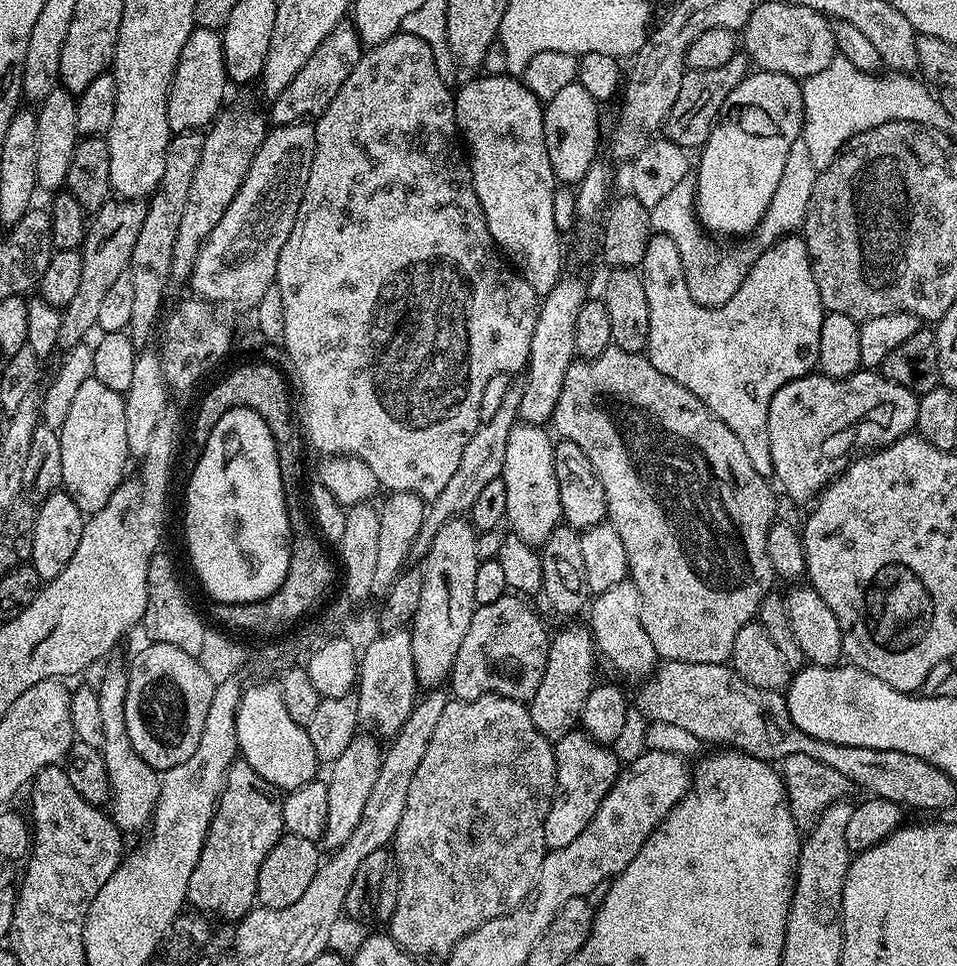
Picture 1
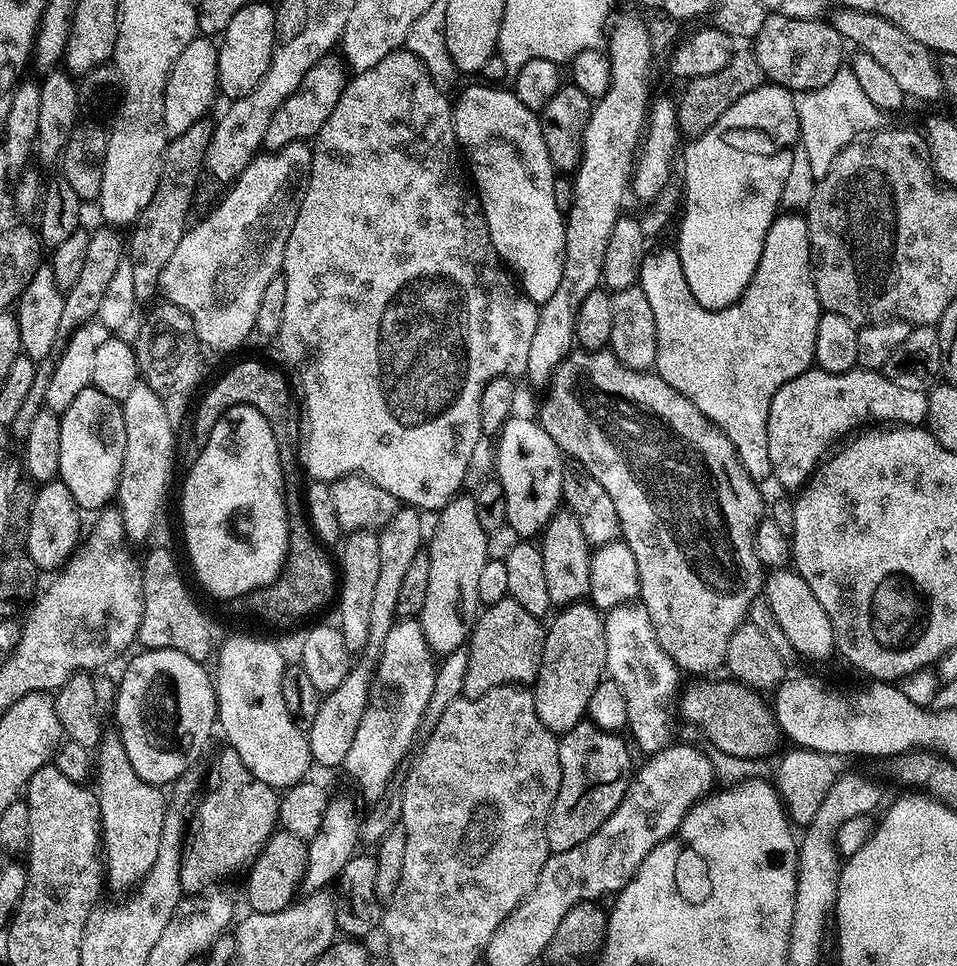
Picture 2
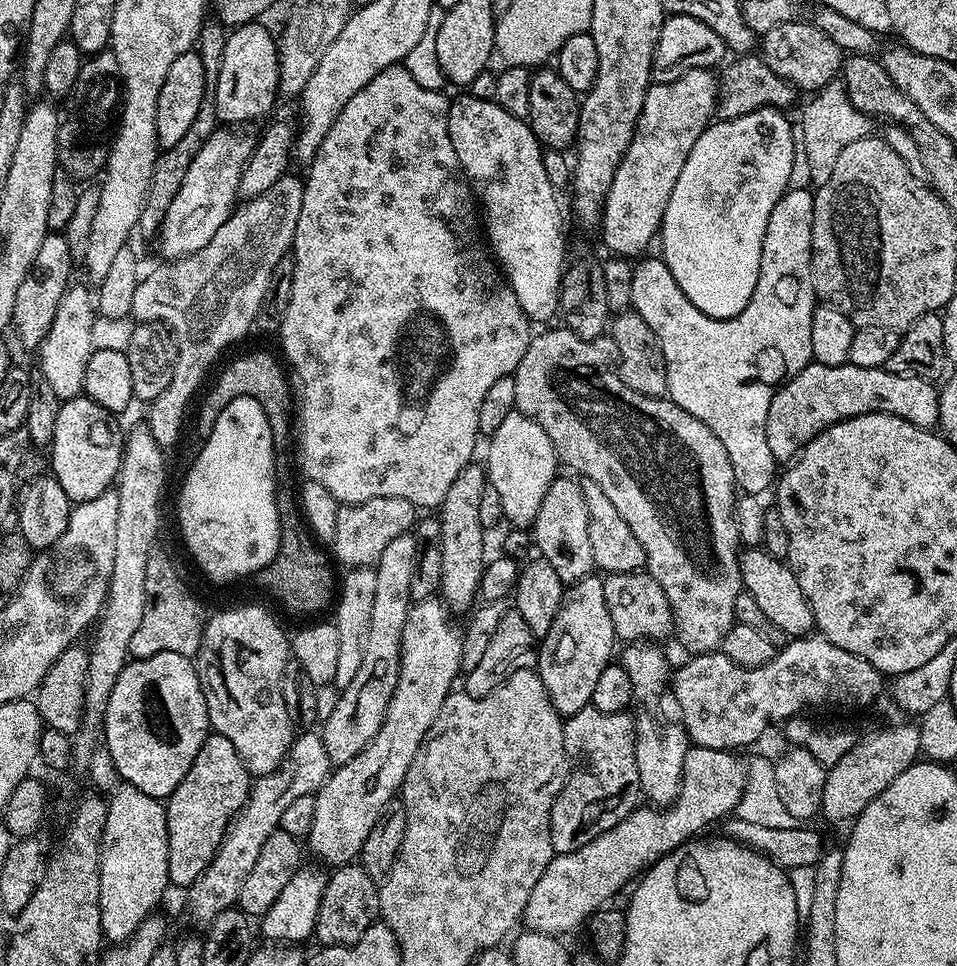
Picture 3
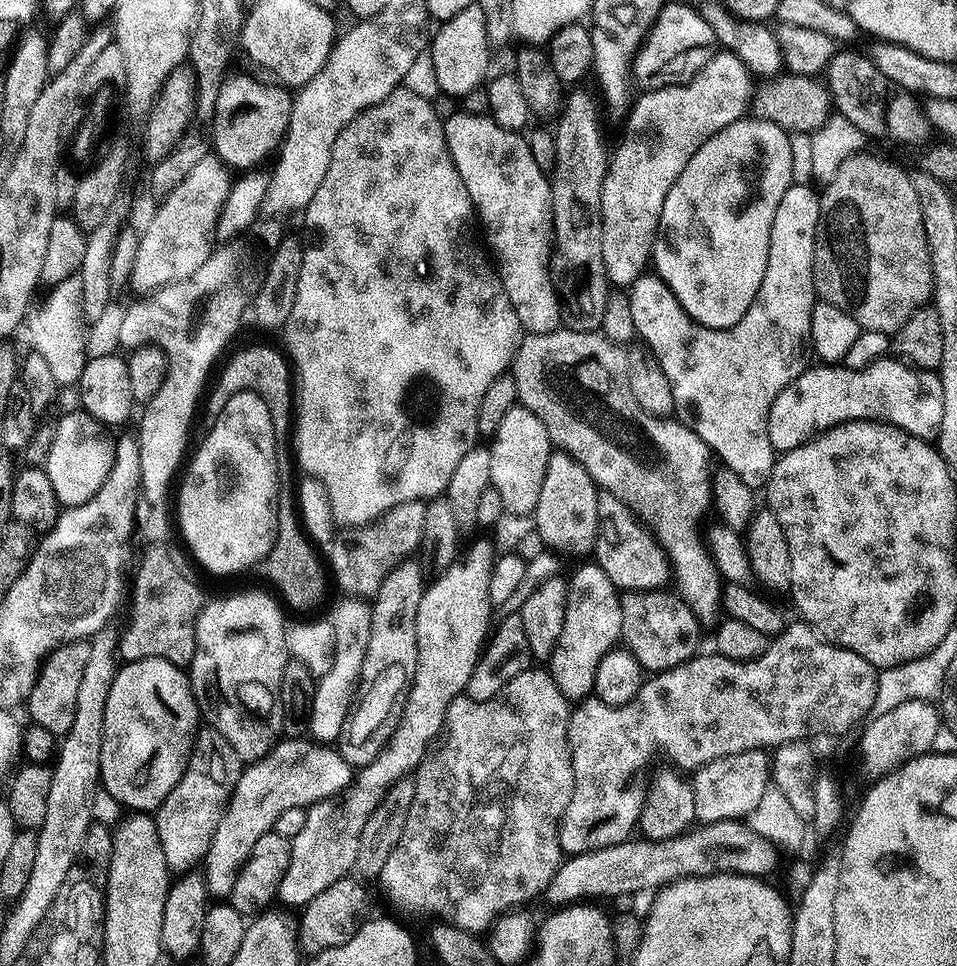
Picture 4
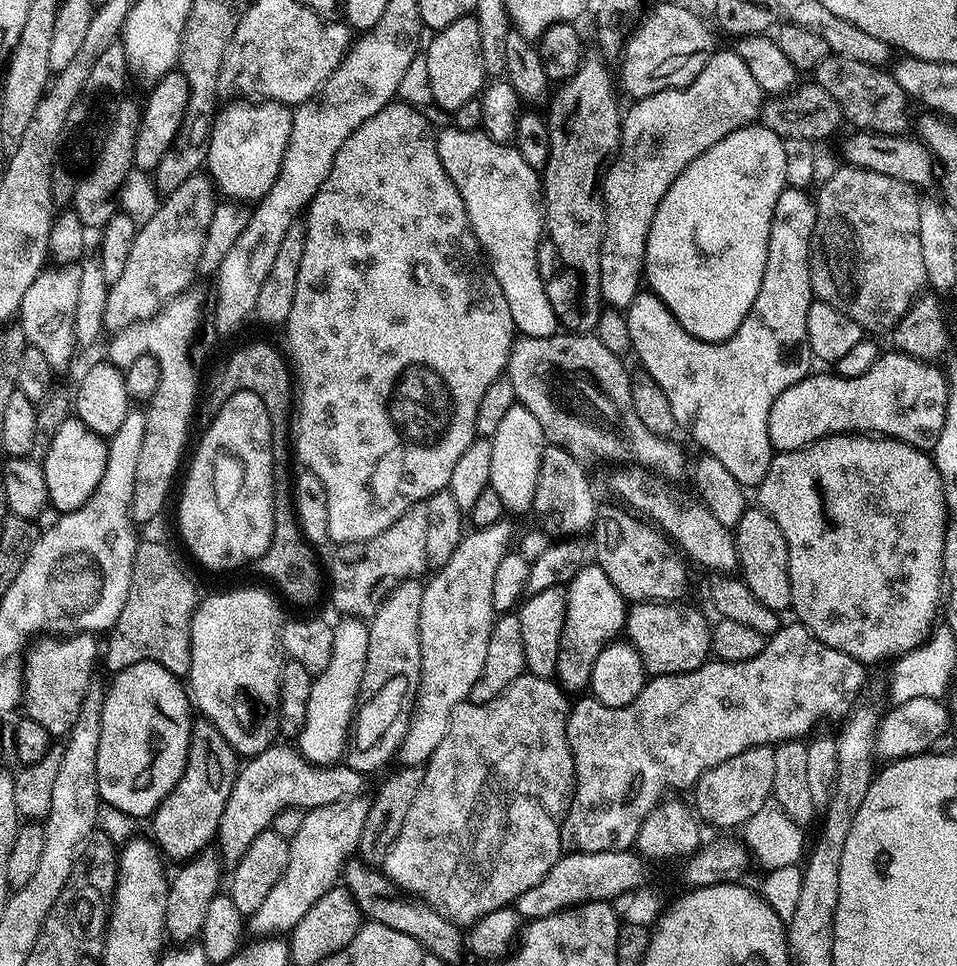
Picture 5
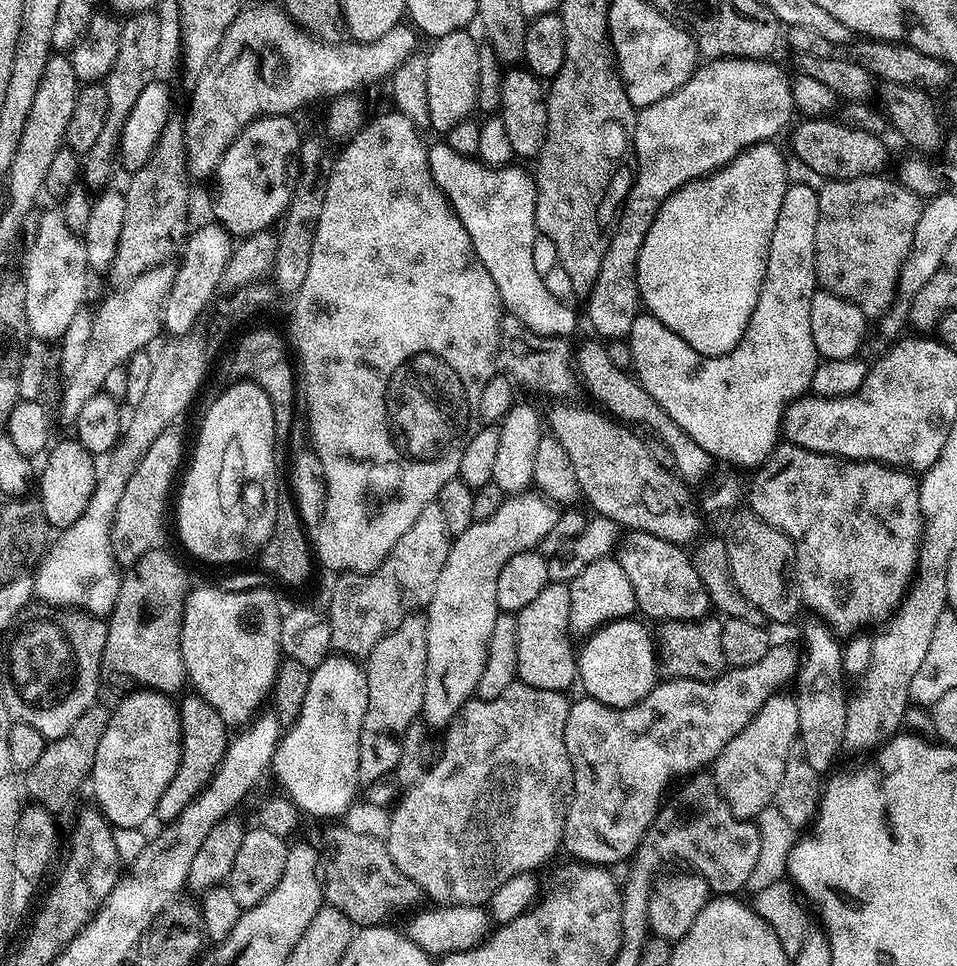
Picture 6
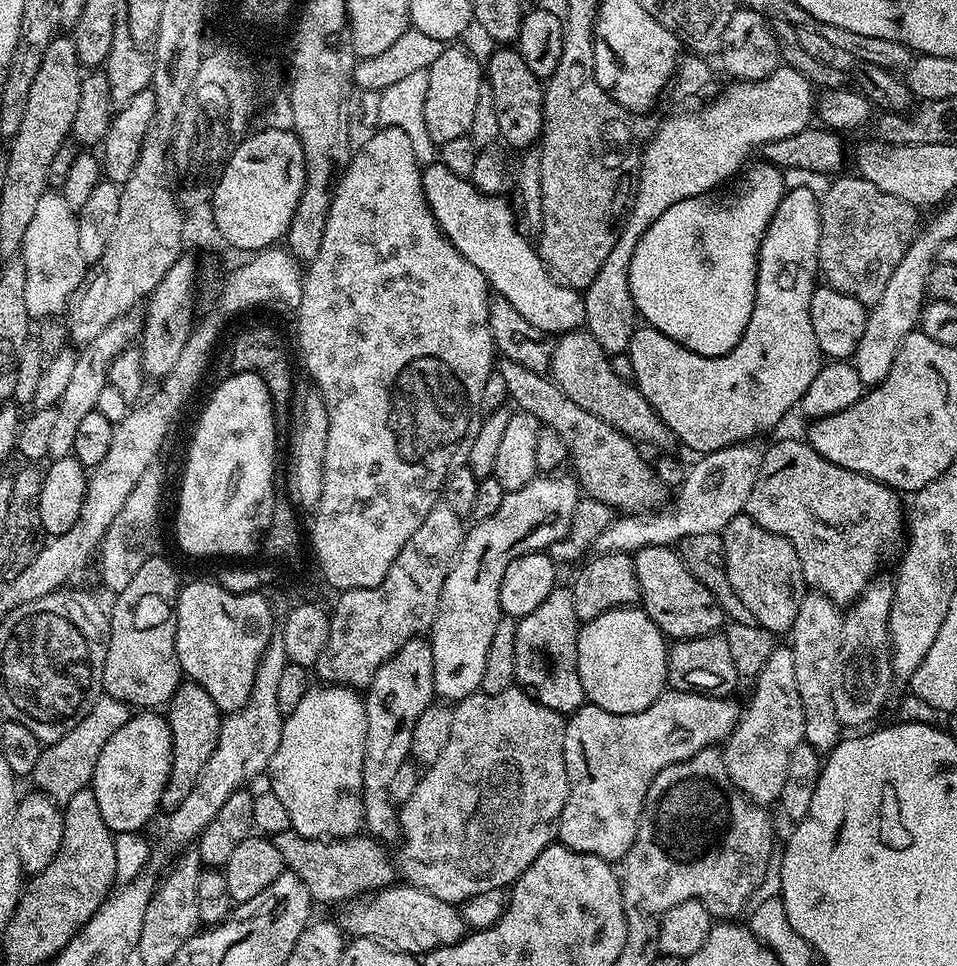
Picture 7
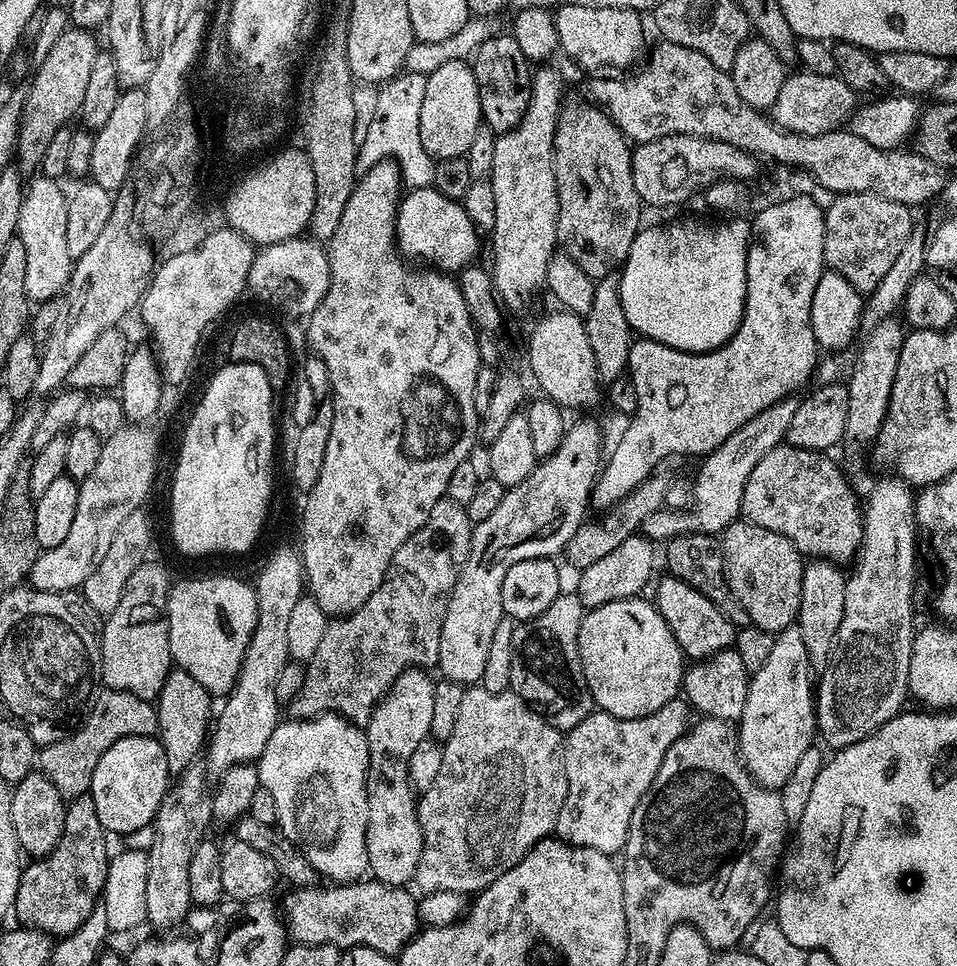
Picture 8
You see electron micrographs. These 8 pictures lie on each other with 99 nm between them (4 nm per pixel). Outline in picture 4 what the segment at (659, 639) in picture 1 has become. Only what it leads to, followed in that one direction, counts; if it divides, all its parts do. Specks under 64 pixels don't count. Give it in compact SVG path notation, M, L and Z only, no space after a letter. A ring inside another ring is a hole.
M563 326L550 334L525 335L510 369L517 401L546 426L553 449L576 459L586 474L590 474L597 489L614 494L637 520L651 529L667 556L670 576L674 584L676 580L674 588L680 599L686 602L701 625L715 625L722 612L722 577L708 552L705 537L696 529L696 523L712 508L713 454L706 442L679 420L655 416L638 406L628 393L627 374L625 349L621 345L608 340L599 331L575 332Z

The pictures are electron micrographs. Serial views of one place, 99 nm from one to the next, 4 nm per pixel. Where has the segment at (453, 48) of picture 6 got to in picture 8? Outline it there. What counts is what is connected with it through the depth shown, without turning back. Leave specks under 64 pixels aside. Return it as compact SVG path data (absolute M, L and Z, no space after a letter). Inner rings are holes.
M468 60L445 62L429 74L426 82L426 98L422 98L420 115L420 141L433 161L464 156L474 134L482 127L478 82Z

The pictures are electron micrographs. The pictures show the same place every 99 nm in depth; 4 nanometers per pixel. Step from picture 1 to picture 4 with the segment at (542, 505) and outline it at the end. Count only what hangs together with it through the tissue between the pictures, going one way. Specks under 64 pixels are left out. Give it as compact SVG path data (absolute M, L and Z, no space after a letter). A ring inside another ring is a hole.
M517 406L510 409L502 426L490 438L491 488L498 490L505 513L512 516L531 517L538 506L538 494L542 494L542 482L546 478L546 462L553 454L553 446L546 434L546 426L529 408Z

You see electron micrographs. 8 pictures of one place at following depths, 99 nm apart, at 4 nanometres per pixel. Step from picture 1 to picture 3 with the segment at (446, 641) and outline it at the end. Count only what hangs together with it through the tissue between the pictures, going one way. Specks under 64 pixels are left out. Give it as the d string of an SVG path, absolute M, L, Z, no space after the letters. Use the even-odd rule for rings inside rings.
M479 463L468 464L454 478L446 498L438 509L438 519L442 526L442 582L439 599L453 613L467 613L477 603L482 570L486 563L484 556L484 536L486 529L478 518L478 506L482 499L482 490L486 483L486 472Z

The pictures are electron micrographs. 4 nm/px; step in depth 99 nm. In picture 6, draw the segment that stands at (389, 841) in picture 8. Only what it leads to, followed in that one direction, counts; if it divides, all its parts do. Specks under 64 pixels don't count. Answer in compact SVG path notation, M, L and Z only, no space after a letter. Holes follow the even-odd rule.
M420 614L405 615L399 624L389 628L366 657L368 701L360 731L360 771L368 775L369 781L395 773L401 736L418 720L424 707L428 621L416 615Z

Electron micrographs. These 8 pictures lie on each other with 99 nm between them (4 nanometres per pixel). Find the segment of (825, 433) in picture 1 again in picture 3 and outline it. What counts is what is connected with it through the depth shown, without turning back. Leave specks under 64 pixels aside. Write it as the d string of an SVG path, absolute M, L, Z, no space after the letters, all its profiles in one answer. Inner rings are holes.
M815 362L808 364L792 380L775 389L770 402L770 414L766 418L766 443L770 446L770 454L774 454L777 462L788 462L800 455L800 449L811 442L815 436L822 434L839 420L849 420L851 416L861 416L867 412L885 412L898 418L906 418L919 428L935 429L938 424L938 398L940 393L937 385L930 380L899 376L888 371L887 367L863 368L853 364L826 366Z

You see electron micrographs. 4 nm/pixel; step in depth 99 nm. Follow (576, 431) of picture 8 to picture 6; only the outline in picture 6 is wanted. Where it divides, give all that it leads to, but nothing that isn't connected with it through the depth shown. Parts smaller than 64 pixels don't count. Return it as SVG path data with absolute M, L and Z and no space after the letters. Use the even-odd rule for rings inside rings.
M529 490L509 495L498 506L491 518L477 520L464 533L451 541L446 566L438 574L438 586L434 586L431 602L426 606L426 686L424 687L424 707L422 720L429 729L447 729L452 719L460 713L460 708L473 699L478 678L482 678L482 666L486 666L486 646L494 630L494 622L501 610L498 606L498 574L502 566L514 558L514 554L531 552L546 538L546 533L554 527L558 515L557 505L545 500L535 491Z

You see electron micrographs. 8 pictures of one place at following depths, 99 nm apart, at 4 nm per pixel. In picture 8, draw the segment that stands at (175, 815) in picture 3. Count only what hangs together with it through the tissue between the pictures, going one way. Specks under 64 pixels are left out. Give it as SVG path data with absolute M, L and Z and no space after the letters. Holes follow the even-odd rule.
M179 670L169 671L162 690L158 693L154 707L158 718L158 739L164 746L169 777L177 778L201 759L210 736L210 725L214 720L214 697L205 690L198 678Z

